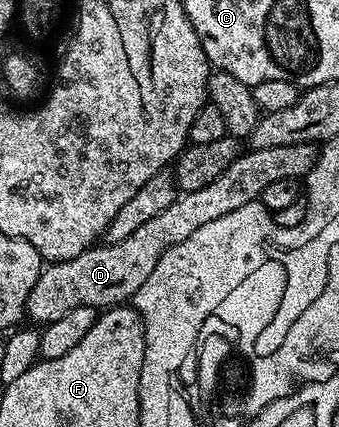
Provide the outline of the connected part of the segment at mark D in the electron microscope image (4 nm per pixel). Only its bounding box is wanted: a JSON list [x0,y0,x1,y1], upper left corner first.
[26,142,317,324]

